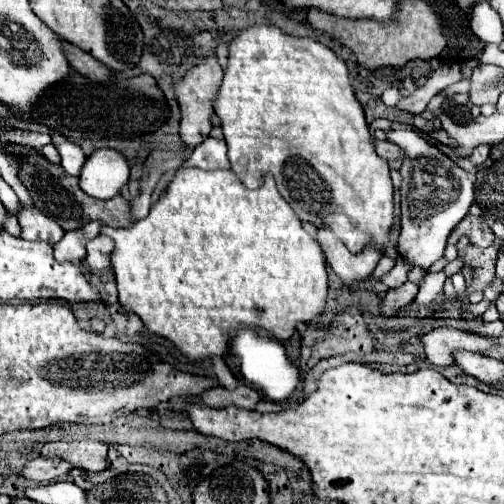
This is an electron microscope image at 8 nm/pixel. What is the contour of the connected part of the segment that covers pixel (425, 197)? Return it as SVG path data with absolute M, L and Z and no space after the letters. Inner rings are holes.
M390 130L388 138L398 144L406 158L400 168L402 174L402 230L398 238L398 252L408 258L414 266L428 270L436 260L444 256L446 240L458 222L468 214L474 202L474 180L472 174L462 170L434 144L426 142L414 130Z

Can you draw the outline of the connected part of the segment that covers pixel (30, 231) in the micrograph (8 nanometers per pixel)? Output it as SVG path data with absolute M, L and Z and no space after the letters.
M22 206L18 210L16 218L18 218L18 224L22 228L20 236L24 240L44 240L48 244L56 244L64 236L64 230L58 226L58 222L44 216L34 206L30 206L30 208Z

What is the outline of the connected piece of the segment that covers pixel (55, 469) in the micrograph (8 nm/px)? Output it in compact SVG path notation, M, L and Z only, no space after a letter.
M36 458L32 462L26 464L26 468L22 470L22 474L38 484L48 484L52 480L56 480L62 474L68 474L72 470L70 462L64 462L62 458Z

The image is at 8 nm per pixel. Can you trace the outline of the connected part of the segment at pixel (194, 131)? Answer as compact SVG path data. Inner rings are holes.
M208 52L200 64L192 66L192 70L188 70L184 74L184 78L178 78L174 82L174 94L176 94L176 100L178 100L178 106L180 106L180 138L184 144L188 146L198 146L208 134L210 134L210 116L214 112L212 108L212 102L216 98L216 90L222 82L222 68L218 64L218 58L214 52Z

